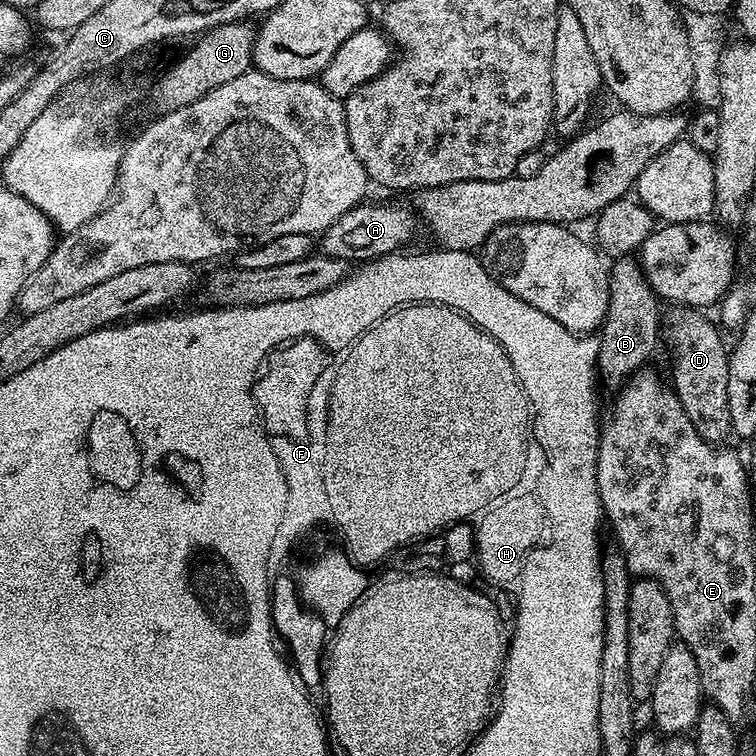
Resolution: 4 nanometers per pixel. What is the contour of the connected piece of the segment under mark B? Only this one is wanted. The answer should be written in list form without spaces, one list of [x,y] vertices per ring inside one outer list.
[[[635,255],[617,256],[608,268],[608,309],[604,322],[598,329],[600,349],[596,355],[598,376],[612,387],[619,389],[629,376],[641,371],[652,356],[656,343],[662,340],[661,301],[650,286]]]

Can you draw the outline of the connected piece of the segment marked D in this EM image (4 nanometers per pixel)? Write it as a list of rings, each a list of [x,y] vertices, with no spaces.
[[[672,310],[666,316],[666,344],[672,347],[672,381],[677,398],[682,402],[682,410],[686,410],[686,418],[694,422],[694,430],[702,434],[702,438],[709,444],[719,445],[727,436],[730,436],[730,406],[726,402],[726,382],[730,382],[730,366],[728,365],[729,345],[724,345],[720,337],[721,329],[715,323],[704,317],[705,313],[700,310]]]

